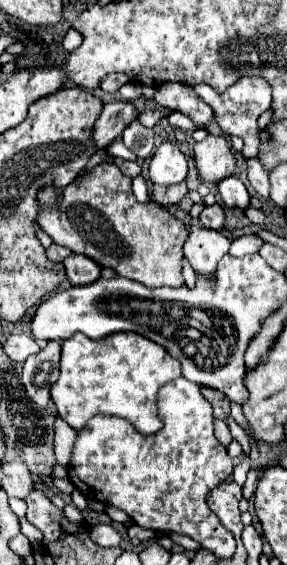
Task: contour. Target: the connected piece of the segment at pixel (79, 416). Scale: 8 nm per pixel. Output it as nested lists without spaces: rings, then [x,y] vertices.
[[[121,332],[109,334],[101,340],[89,340],[83,334],[75,334],[69,340],[61,342],[61,376],[51,386],[51,400],[57,406],[59,418],[63,418],[71,428],[81,430],[87,420],[95,414],[113,414],[129,420],[141,434],[153,434],[163,428],[163,422],[157,416],[157,390],[181,376],[181,364],[173,356],[165,352],[159,344],[135,334],[135,332]]]

